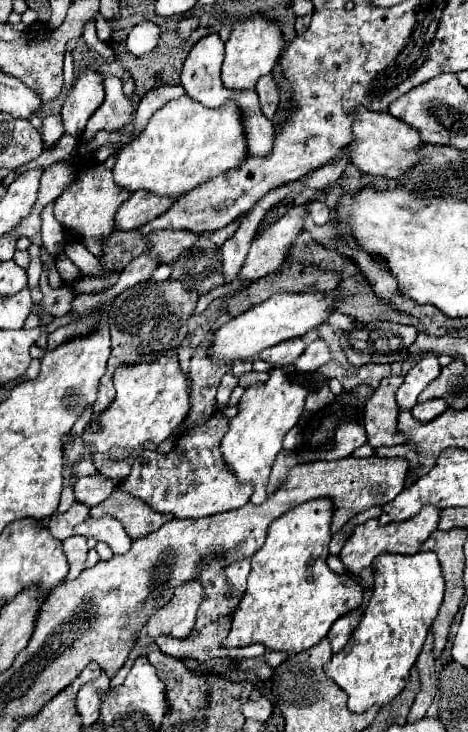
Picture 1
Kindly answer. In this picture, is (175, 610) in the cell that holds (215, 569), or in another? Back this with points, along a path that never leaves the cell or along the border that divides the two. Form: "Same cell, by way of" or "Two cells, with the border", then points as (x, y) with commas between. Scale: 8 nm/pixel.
Two cells, with the border (190, 637), (191, 630), (195, 625), (197, 610), (199, 609), (199, 606), (201, 605), (201, 600), (204, 596), (203, 585), (196, 579)

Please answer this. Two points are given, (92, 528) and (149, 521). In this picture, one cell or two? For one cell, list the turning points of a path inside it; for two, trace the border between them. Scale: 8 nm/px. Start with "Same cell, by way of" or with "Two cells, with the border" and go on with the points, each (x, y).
Two cells, with the border (90, 517), (104, 518), (113, 516), (113, 518), (124, 524), (127, 534), (133, 539)

